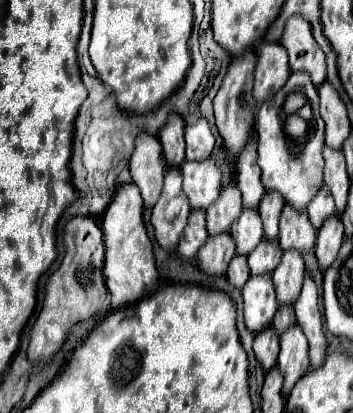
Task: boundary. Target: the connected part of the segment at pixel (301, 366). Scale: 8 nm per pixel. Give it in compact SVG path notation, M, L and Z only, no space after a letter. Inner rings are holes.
M298 325L288 327L280 335L280 355L278 355L278 369L284 373L284 395L288 395L294 383L310 369L308 359L308 343Z

